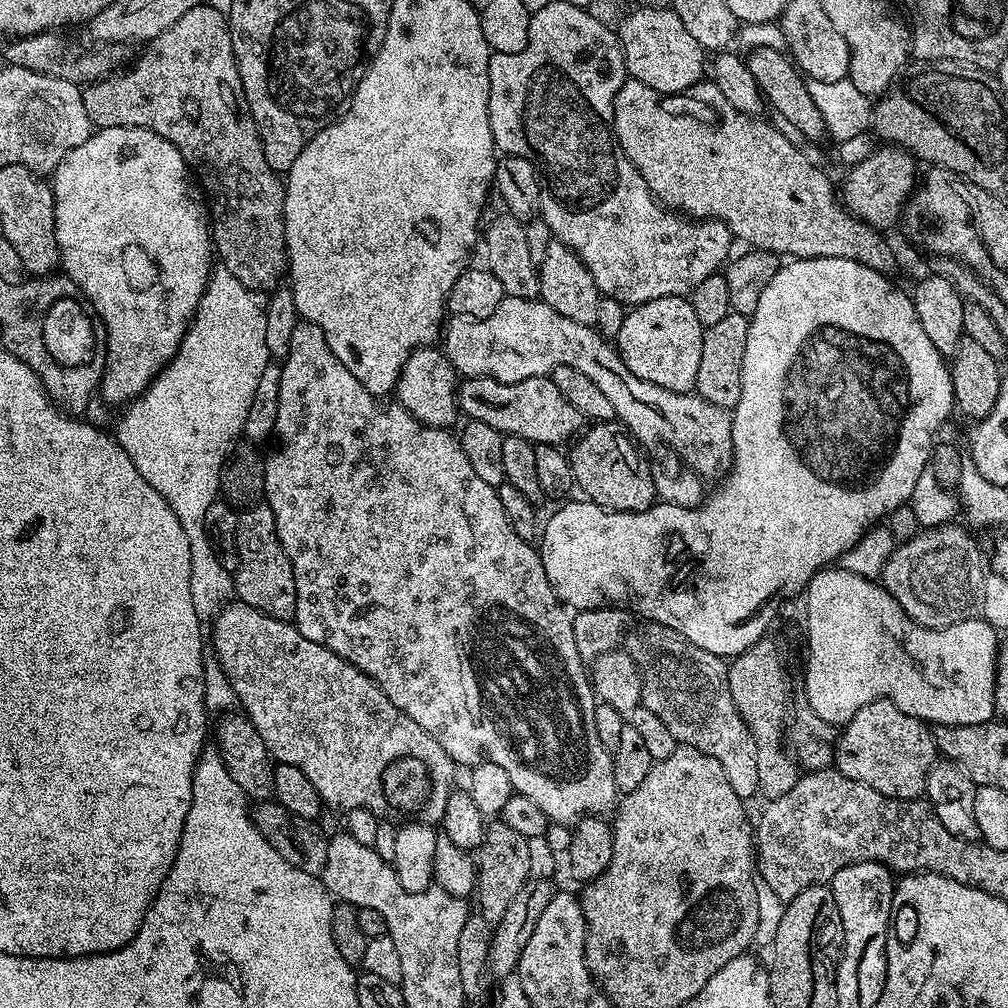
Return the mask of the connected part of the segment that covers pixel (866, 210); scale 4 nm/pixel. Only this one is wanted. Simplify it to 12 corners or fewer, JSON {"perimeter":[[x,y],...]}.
{"perimeter":[[880,146],[847,169],[842,203],[897,223],[917,183],[911,152]]}

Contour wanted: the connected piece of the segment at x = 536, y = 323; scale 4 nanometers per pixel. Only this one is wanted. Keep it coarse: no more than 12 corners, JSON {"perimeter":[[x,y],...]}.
{"perimeter":[[542,299],[452,316],[442,351],[500,384],[570,366],[637,441],[704,478],[732,463],[732,412],[642,382],[611,339]]}

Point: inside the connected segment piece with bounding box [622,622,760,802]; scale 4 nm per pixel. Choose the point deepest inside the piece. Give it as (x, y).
(687, 687)

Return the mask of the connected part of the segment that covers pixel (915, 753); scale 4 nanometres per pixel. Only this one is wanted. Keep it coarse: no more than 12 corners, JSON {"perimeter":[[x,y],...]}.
{"perimeter":[[888,700],[843,725],[834,768],[895,800],[925,795],[932,728]]}

